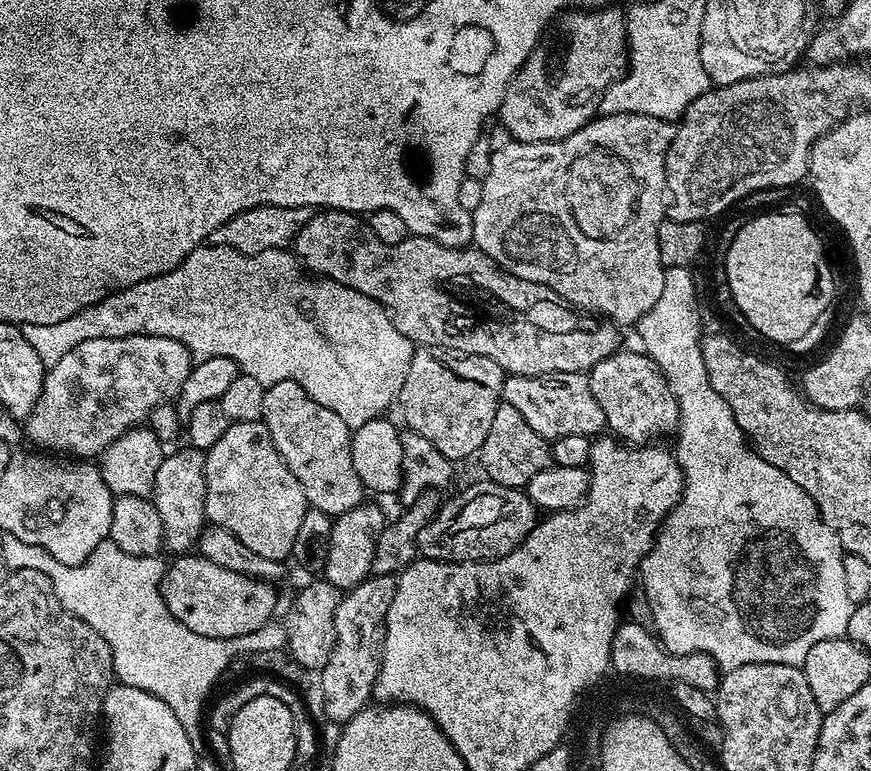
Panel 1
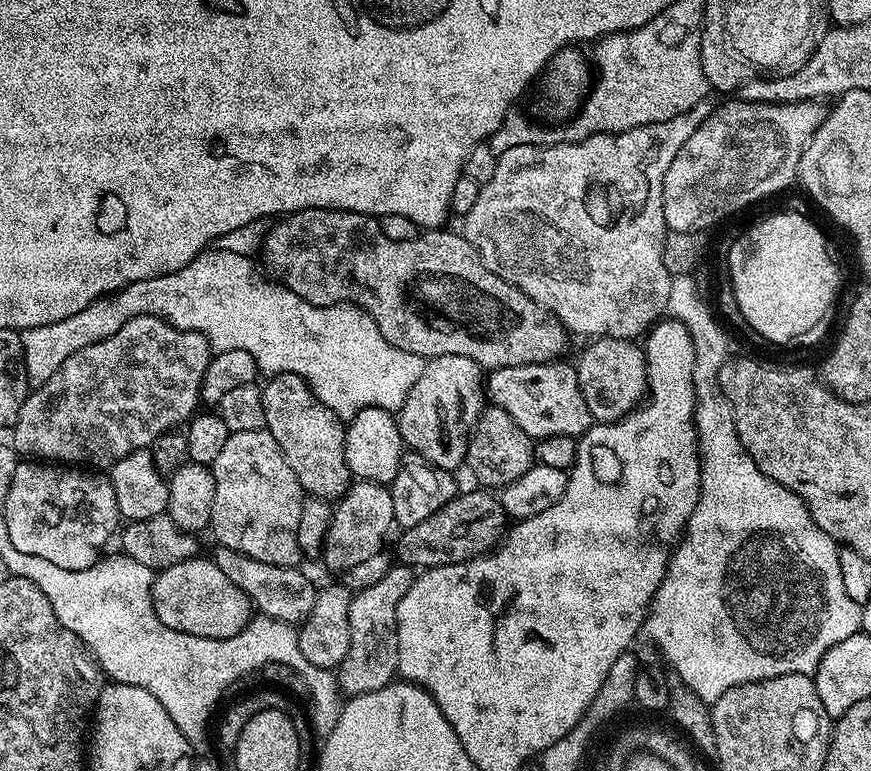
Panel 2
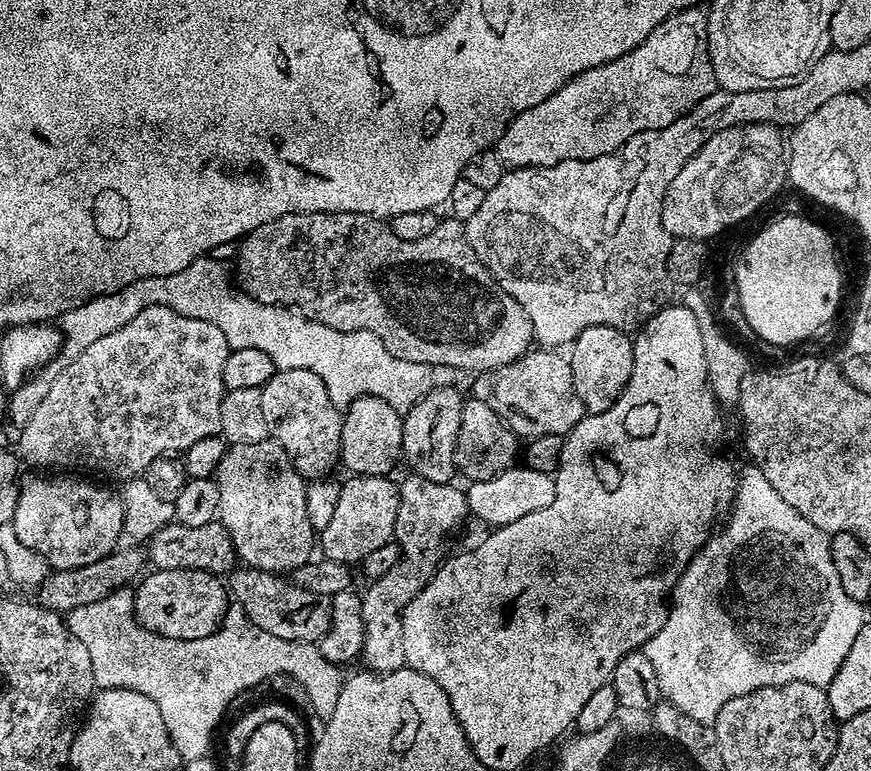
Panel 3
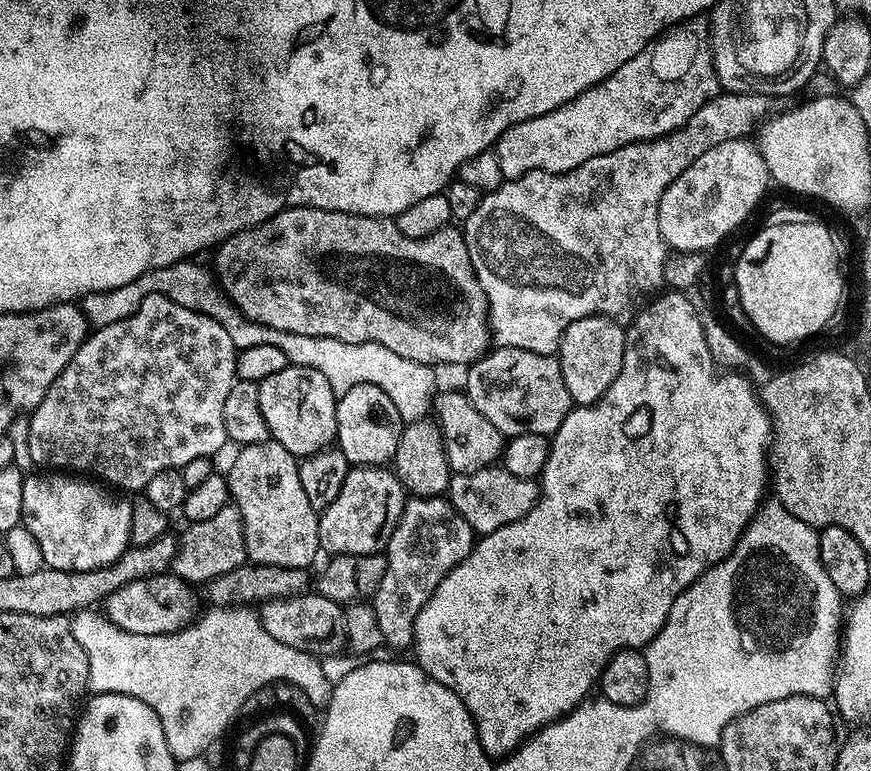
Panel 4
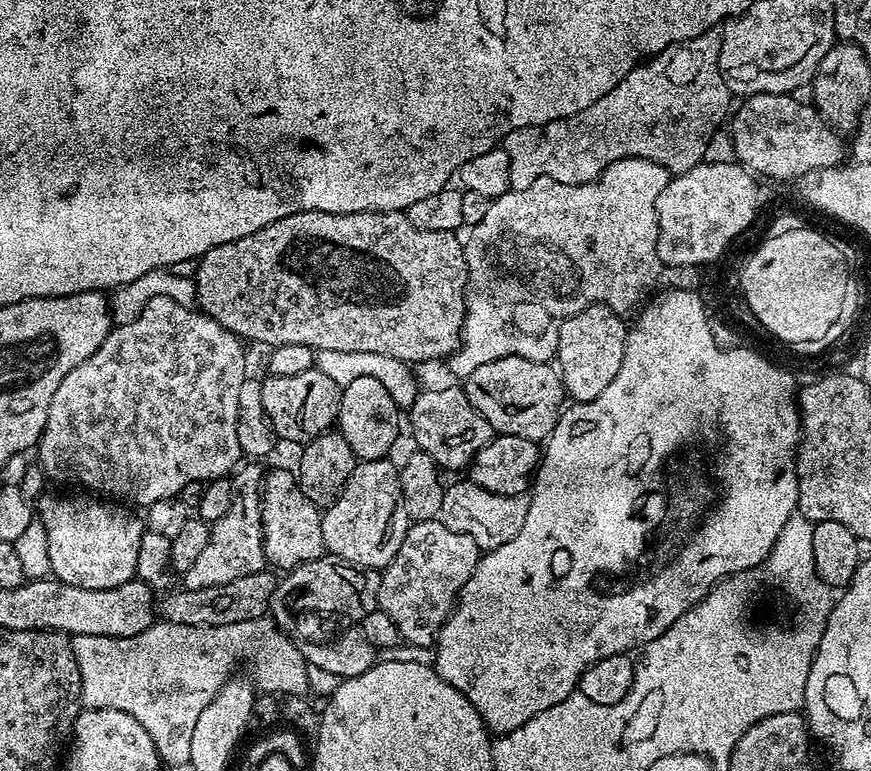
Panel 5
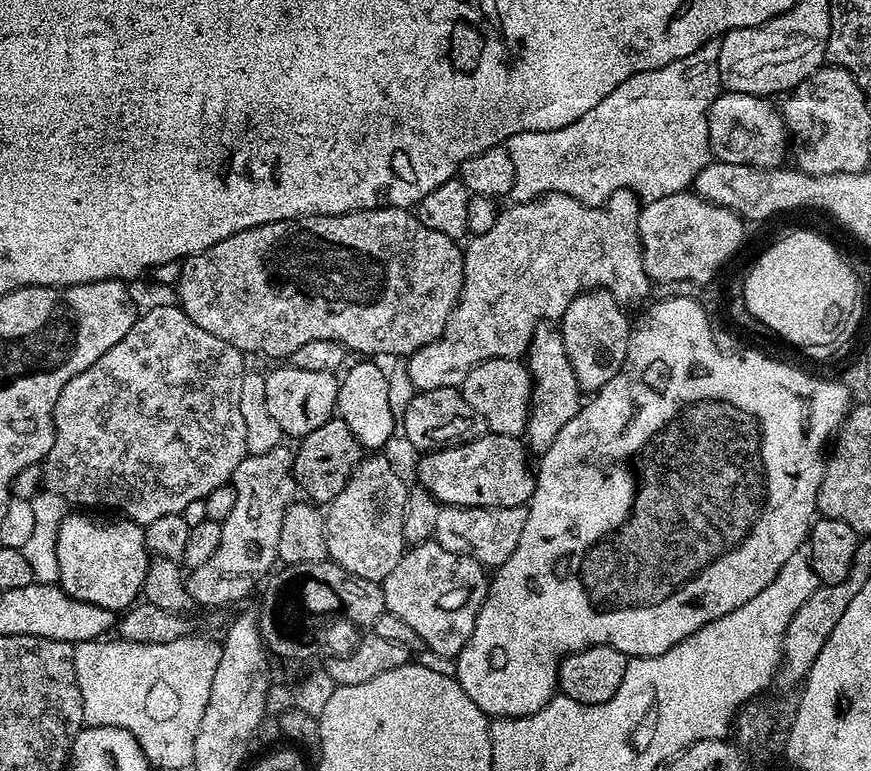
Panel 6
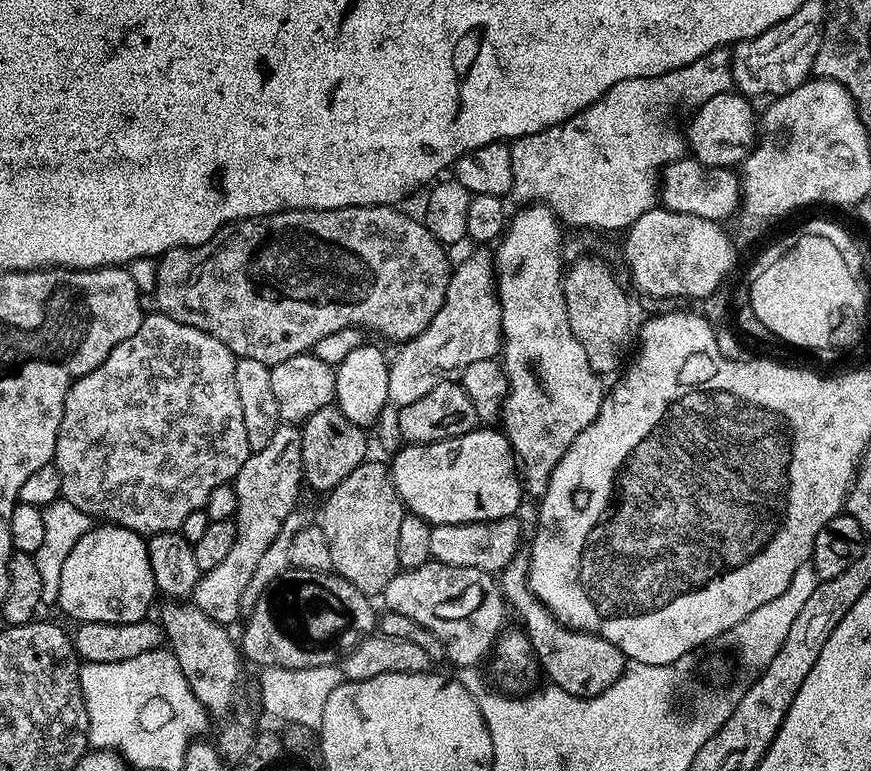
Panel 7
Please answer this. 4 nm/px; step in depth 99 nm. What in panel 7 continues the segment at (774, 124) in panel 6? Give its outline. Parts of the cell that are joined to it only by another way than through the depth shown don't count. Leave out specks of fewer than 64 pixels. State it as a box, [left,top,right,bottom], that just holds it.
[686,91,758,168]

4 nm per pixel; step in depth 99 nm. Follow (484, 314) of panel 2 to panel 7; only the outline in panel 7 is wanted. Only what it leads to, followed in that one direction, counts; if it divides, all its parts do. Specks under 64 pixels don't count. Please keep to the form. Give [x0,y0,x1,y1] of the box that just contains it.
[154,204,453,366]

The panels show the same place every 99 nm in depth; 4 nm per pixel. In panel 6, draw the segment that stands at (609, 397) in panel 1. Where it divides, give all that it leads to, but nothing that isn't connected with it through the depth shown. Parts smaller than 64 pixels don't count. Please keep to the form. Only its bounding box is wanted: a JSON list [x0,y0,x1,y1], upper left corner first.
[558,288,630,394]

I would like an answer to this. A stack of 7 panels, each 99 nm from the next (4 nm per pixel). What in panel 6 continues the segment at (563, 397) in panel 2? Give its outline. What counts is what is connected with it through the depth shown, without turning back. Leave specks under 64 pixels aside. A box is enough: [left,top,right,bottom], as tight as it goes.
[462,356,532,437]

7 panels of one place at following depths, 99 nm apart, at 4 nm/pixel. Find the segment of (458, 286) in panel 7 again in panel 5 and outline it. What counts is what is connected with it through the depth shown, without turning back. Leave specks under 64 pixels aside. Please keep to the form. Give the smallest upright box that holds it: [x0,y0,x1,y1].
[446,156,670,378]

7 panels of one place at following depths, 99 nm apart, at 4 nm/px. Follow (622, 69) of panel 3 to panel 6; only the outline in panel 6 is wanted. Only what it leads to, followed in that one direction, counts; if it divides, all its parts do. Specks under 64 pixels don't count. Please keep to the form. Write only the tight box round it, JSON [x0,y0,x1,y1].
[506,39,722,208]

